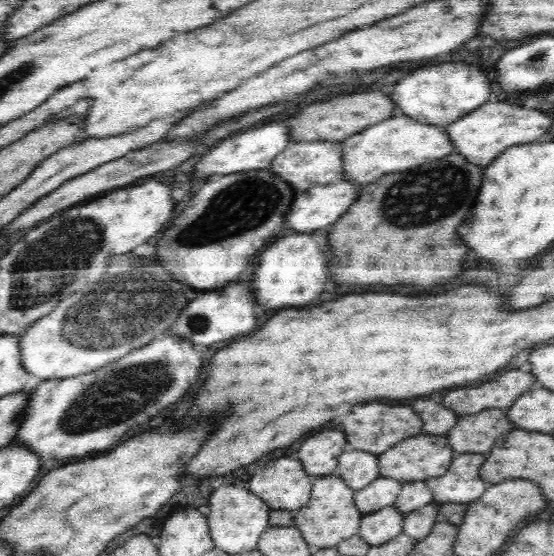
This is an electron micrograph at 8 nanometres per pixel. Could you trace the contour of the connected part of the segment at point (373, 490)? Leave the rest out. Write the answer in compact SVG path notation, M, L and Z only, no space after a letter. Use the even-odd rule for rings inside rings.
M380 477L362 489L355 490L356 507L368 514L384 507L393 506L400 493L402 482L391 477Z

